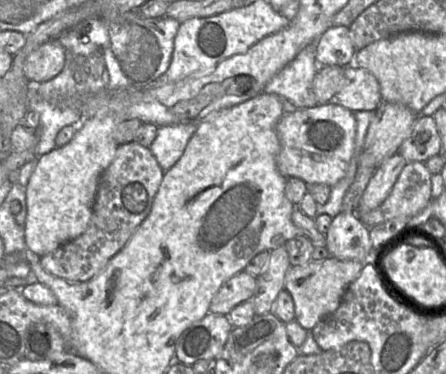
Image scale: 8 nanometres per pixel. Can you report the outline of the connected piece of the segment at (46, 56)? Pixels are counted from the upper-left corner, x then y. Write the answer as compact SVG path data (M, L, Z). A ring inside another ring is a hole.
M58 40L36 47L24 62L24 74L31 82L46 82L56 77L65 64L65 50Z

